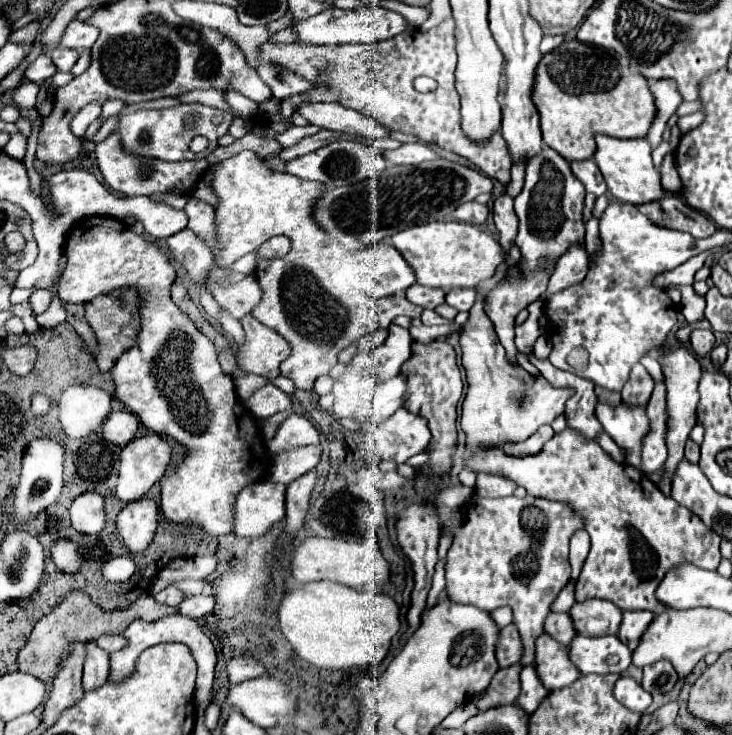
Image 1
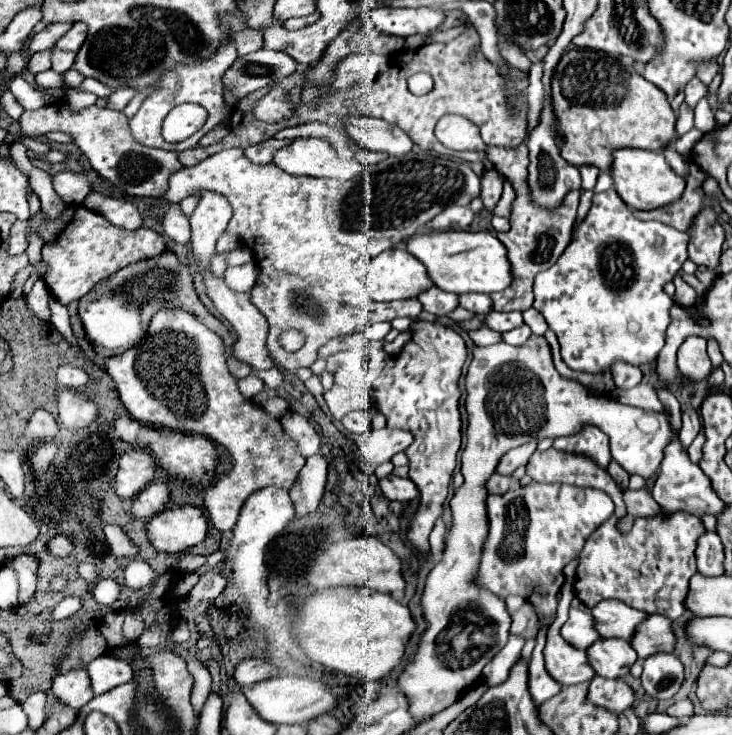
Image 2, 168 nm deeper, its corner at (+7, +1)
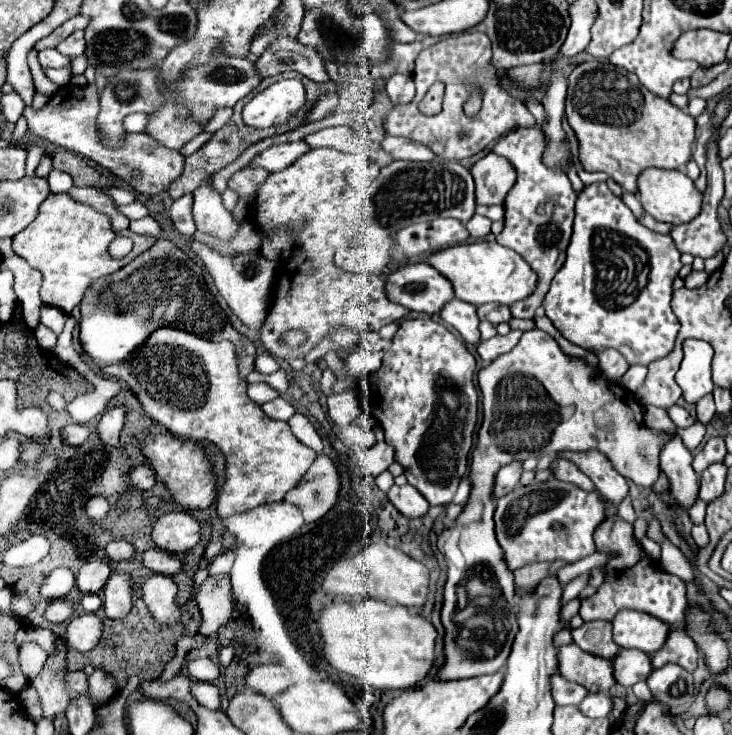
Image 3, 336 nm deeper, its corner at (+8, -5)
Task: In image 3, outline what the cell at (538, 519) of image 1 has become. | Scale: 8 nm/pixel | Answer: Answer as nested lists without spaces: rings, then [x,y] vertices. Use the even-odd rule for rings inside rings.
[[[546,480],[546,482],[536,482],[528,486],[514,488],[506,496],[496,500],[496,512],[494,512],[494,522],[496,522],[496,540],[504,552],[504,562],[508,568],[514,572],[526,564],[532,562],[554,562],[554,560],[564,560],[564,562],[576,562],[580,558],[586,558],[588,554],[594,554],[594,540],[592,534],[596,526],[604,518],[604,504],[598,498],[596,492],[586,494],[574,484],[560,482],[560,480]],[[554,524],[560,524],[562,530],[556,530]]]

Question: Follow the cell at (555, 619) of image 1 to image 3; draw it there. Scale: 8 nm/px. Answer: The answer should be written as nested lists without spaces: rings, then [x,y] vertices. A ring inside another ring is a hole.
[[[586,622],[580,628],[570,630],[572,640],[586,652],[596,654],[600,658],[614,658],[618,646],[612,640],[612,624],[610,622]]]

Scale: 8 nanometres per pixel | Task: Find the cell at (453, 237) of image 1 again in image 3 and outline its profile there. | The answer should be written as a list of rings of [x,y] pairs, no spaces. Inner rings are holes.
[[[474,242],[474,244],[448,246],[444,250],[430,254],[426,262],[434,266],[444,278],[450,280],[456,298],[470,302],[474,306],[480,306],[486,302],[498,302],[498,304],[510,306],[526,298],[528,294],[532,294],[536,286],[536,274],[520,258],[520,254],[500,246],[498,242]]]

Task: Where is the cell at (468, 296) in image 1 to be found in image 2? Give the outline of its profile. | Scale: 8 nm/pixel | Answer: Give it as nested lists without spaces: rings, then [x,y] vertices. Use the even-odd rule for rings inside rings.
[[[463,294],[461,306],[475,314],[481,314],[481,316],[493,312],[493,302],[491,302],[489,294]]]

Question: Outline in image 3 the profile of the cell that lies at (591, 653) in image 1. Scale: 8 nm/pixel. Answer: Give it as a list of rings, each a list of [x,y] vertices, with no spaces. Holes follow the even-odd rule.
[[[628,648],[620,650],[620,656],[612,660],[612,668],[614,668],[616,682],[622,686],[632,686],[640,680],[646,680],[646,676],[652,670],[648,654],[640,650],[628,650]]]

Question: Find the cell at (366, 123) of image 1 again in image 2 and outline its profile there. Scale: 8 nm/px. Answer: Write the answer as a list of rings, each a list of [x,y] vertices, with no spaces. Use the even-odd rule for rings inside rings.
[[[351,114],[345,120],[347,134],[357,140],[363,148],[369,148],[373,152],[385,152],[391,156],[403,156],[411,152],[415,142],[409,138],[407,132],[399,130],[397,126],[369,116],[357,116]]]

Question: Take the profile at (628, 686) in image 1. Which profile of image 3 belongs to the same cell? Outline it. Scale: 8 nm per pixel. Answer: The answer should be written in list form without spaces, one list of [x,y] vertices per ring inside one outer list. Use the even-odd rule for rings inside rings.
[[[596,692],[596,694],[588,694],[582,702],[580,702],[580,712],[584,712],[584,716],[588,718],[604,718],[612,712],[612,694],[610,692]]]

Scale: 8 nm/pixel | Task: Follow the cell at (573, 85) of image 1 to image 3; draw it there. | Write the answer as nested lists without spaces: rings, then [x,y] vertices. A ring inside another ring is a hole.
[[[588,60],[588,62],[580,62],[572,74],[568,76],[568,94],[566,94],[566,118],[568,118],[568,124],[570,128],[574,130],[576,138],[578,138],[578,160],[582,164],[582,168],[586,172],[606,172],[614,182],[618,182],[624,190],[628,192],[636,192],[636,176],[640,174],[640,170],[648,168],[648,166],[654,166],[654,168],[674,168],[674,170],[680,170],[684,168],[684,164],[690,160],[690,144],[694,140],[694,128],[696,128],[696,122],[690,114],[682,112],[680,108],[676,108],[674,104],[670,104],[668,100],[660,98],[660,96],[652,96],[652,92],[648,92],[640,80],[636,80],[636,76],[632,76],[630,72],[624,72],[624,68],[616,68],[612,64],[608,64],[608,60]]]

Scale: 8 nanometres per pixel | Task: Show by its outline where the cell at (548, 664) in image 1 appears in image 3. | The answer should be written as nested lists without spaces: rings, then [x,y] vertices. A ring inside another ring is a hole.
[[[576,644],[558,648],[558,674],[588,688],[588,692],[610,690],[614,684],[610,660],[588,654]]]

